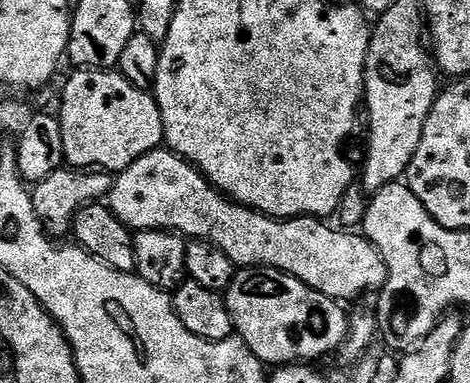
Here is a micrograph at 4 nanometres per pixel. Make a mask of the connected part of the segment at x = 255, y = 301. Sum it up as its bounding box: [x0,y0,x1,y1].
[225,267,351,367]

